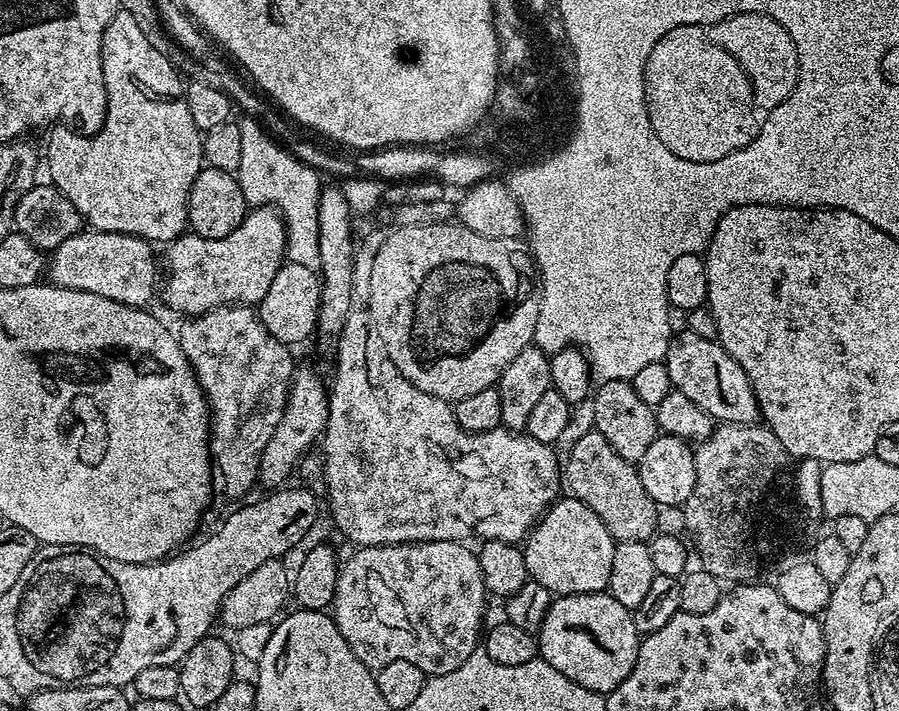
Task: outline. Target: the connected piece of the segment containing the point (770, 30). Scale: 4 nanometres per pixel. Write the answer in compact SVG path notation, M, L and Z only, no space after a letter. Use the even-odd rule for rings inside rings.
M739 9L716 22L700 22L700 24L708 26L710 38L716 40L726 50L730 50L732 54L736 54L738 60L744 64L742 72L752 80L750 98L754 100L754 108L758 112L764 112L769 116L774 112L774 106L780 105L786 97L794 94L794 85L801 72L801 62L795 37L783 20L770 18L764 9ZM756 34L774 36L774 42L758 42L760 36Z

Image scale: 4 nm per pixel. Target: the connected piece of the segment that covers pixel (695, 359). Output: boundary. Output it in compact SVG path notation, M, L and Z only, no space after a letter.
M687 328L681 332L673 335L664 359L673 389L686 394L694 406L702 406L702 410L720 424L757 423L761 419L760 407L750 386L750 378L738 362L730 357L719 341L701 338Z

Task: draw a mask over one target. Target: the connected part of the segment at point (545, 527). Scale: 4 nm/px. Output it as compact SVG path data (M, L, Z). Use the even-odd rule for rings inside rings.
M570 494L557 498L554 503L544 511L540 521L534 525L523 541L522 547L526 558L526 570L531 579L537 580L546 590L556 596L573 596L574 594L590 594L603 592L610 582L610 561L614 558L617 541L602 526L602 518L590 510L582 502L578 502Z

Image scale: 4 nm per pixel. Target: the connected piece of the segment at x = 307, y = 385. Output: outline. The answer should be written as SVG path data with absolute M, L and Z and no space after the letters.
M300 367L293 373L292 385L288 391L286 410L282 414L282 422L278 422L273 437L266 444L266 450L260 459L260 474L258 477L265 489L275 490L289 483L288 475L297 471L297 465L305 453L313 447L312 444L321 439L328 427L328 393L330 391L326 380L308 369Z

